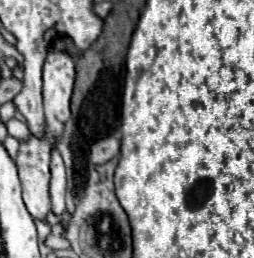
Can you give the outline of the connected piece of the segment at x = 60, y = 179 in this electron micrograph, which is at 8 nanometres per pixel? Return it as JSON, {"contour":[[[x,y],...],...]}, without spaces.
{"contour":[[[52,147],[50,151],[52,161],[50,161],[50,197],[52,197],[52,213],[54,215],[62,215],[66,211],[66,169],[60,157],[60,151],[56,147]]]}

